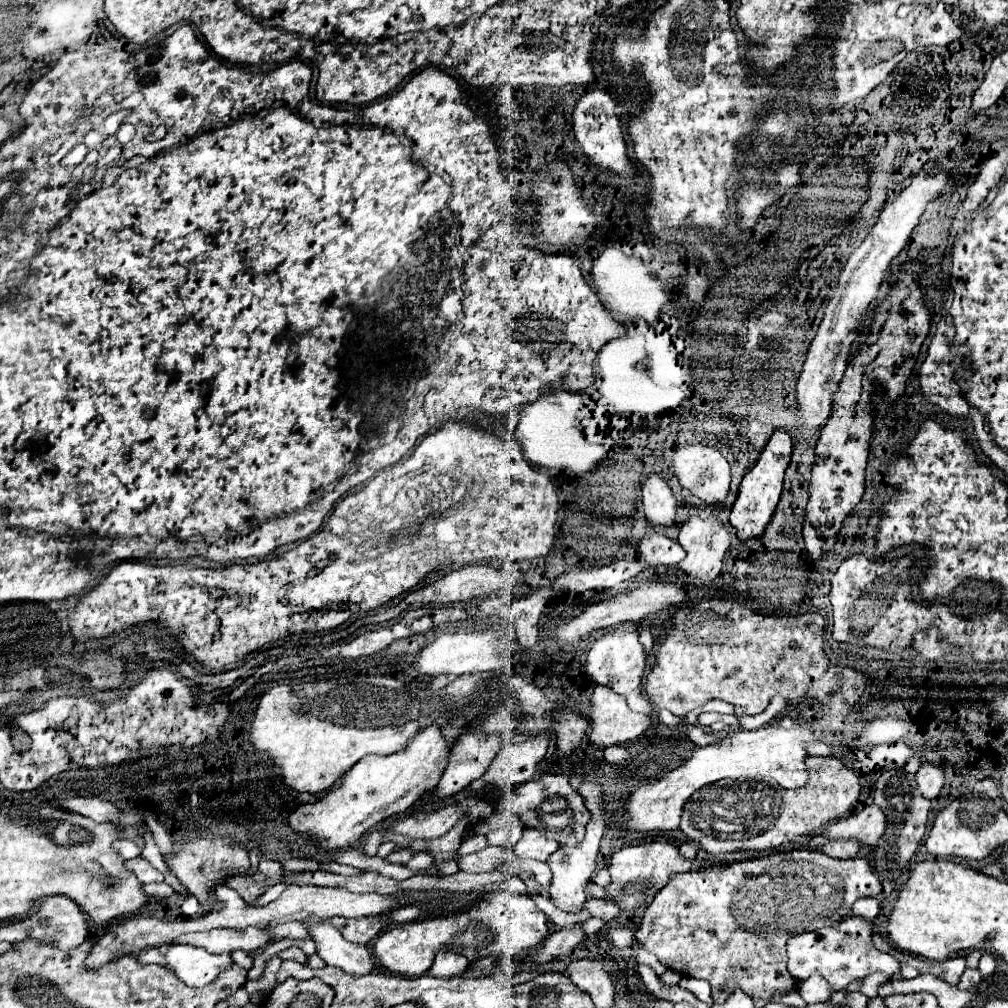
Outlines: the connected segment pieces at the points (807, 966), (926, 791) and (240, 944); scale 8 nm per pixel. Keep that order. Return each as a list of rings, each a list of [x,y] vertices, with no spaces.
[[[845,916],[833,926],[815,932],[795,934],[787,940],[787,956],[789,956],[787,970],[797,980],[807,980],[815,972],[819,972],[827,980],[831,990],[845,990],[847,984],[853,982],[855,978],[863,978],[873,972],[883,972],[891,976],[893,972],[899,970],[899,962],[891,954],[885,954],[873,946],[871,932],[873,926],[865,918]]]
[[[923,762],[921,768],[919,768],[919,772],[915,774],[915,780],[917,780],[917,786],[923,792],[923,796],[935,798],[935,796],[939,796],[941,788],[943,788],[945,774],[943,774],[943,770],[937,764]]]
[[[247,926],[243,930],[215,928],[215,930],[207,930],[207,932],[183,934],[177,940],[173,940],[173,944],[201,946],[211,954],[223,954],[223,952],[231,952],[231,950],[251,952],[267,942],[269,942],[267,932],[263,928],[257,928],[257,926]]]

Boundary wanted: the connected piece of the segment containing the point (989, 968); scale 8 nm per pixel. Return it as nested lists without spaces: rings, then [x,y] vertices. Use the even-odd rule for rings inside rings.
[[[985,954],[981,960],[979,960],[979,970],[981,970],[981,980],[989,978],[993,974],[997,966],[997,956],[995,954]]]

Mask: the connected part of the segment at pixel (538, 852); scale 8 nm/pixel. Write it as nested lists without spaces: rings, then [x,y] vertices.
[[[525,828],[523,838],[519,840],[517,848],[513,848],[513,850],[519,858],[532,858],[547,862],[547,856],[551,852],[555,852],[555,848],[559,848],[557,840],[547,838],[535,828]]]

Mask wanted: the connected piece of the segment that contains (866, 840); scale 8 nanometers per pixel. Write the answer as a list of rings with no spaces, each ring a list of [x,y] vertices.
[[[873,804],[873,806],[865,806],[857,814],[845,816],[839,822],[827,826],[823,834],[813,836],[811,840],[803,842],[803,846],[819,848],[821,844],[835,840],[835,838],[857,838],[863,844],[875,846],[879,842],[879,838],[883,836],[885,828],[887,828],[887,816],[885,816],[883,808]]]

